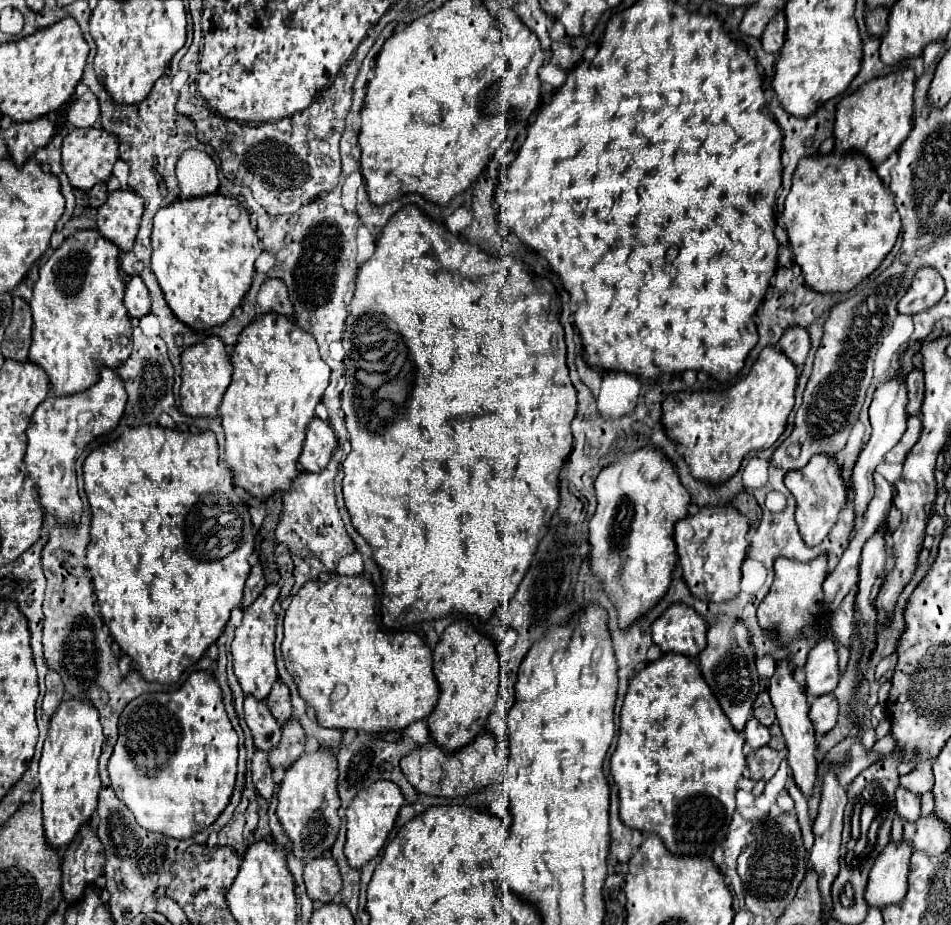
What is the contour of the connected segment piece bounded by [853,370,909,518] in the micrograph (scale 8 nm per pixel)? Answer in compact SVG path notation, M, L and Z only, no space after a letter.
M897 370L891 380L879 384L875 394L873 394L873 402L869 406L869 418L871 418L873 432L871 432L869 442L861 450L857 466L853 470L853 510L855 510L855 518L861 518L865 514L869 498L873 498L873 472L875 472L875 468L883 462L883 456L905 434L905 428L907 428L907 410L905 410L907 400L909 400L907 398L907 386L905 386L905 378L901 376L901 370Z

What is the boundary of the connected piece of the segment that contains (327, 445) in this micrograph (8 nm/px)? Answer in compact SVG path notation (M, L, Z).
M313 418L307 428L307 438L299 462L307 472L321 472L329 464L337 444L339 440L331 426L321 418Z

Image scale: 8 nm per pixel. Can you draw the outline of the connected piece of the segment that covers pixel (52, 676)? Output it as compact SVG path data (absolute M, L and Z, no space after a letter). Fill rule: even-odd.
M49 670L47 672L47 692L45 692L45 698L43 698L43 704L41 704L41 710L47 718L51 718L51 714L57 710L57 706L61 704L61 700L65 698L65 688L63 688L63 682L61 678L57 676L55 670Z

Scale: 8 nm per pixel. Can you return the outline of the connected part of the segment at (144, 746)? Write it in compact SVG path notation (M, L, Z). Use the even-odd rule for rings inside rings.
M197 670L175 692L143 694L131 700L119 718L119 740L109 758L111 786L147 832L185 840L213 824L231 800L237 774L237 734L223 708L221 688L213 674Z

